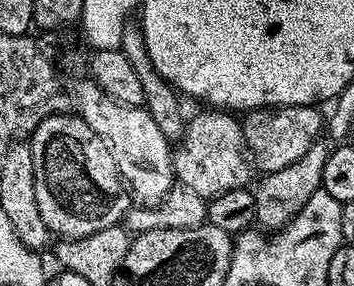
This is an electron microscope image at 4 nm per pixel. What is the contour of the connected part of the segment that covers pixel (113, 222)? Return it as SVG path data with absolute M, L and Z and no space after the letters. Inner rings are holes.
M75 113L51 115L29 136L31 156L33 157L33 177L37 189L37 209L41 209L41 221L51 230L52 236L64 239L80 239L89 237L101 229L109 229L122 224L123 216L132 206L133 199L119 175L117 161L113 161L113 153L107 143L84 119Z

